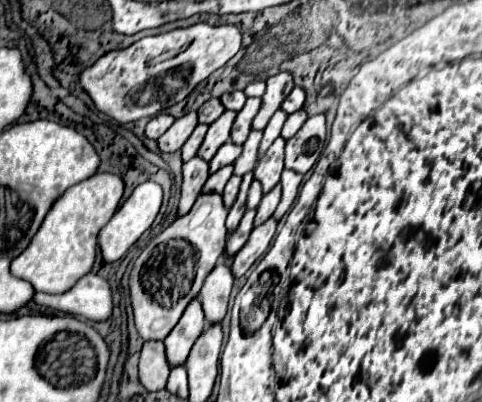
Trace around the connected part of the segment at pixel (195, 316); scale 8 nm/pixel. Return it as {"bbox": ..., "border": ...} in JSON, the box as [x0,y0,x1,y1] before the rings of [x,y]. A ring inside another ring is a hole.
{"bbox":[165,299,205,367],"border":[[[193,299],[193,303],[189,303],[183,317],[175,325],[175,329],[165,339],[167,359],[169,359],[171,367],[185,365],[185,359],[203,329],[205,329],[205,315],[203,315],[199,299]]]}

